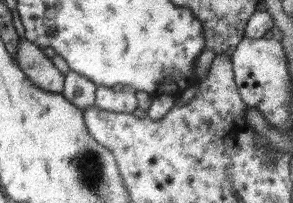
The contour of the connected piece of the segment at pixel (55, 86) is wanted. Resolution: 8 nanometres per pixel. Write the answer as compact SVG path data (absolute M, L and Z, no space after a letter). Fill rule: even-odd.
M25 37L20 38L16 50L17 64L35 86L47 92L62 93L65 75L54 66L43 50Z

